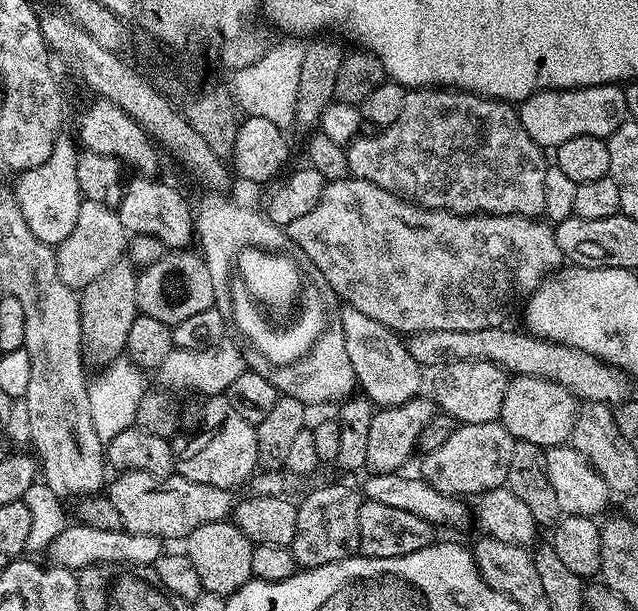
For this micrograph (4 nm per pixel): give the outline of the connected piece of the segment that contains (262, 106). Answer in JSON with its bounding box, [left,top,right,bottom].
[228,38,306,130]

